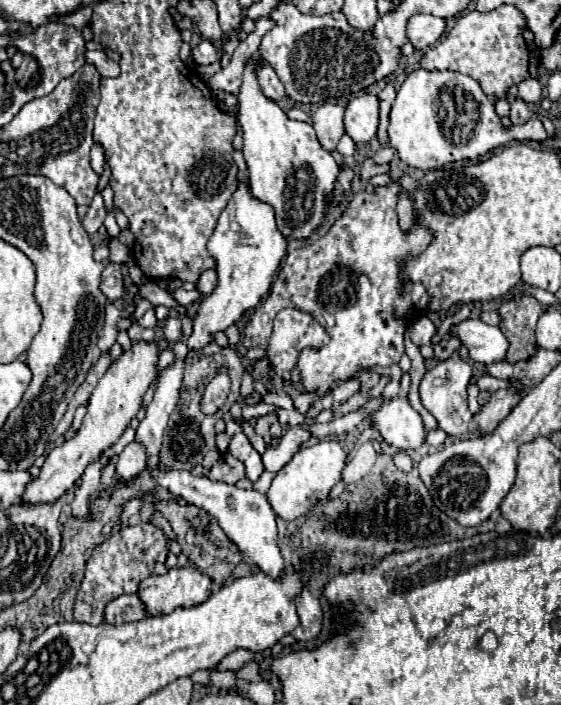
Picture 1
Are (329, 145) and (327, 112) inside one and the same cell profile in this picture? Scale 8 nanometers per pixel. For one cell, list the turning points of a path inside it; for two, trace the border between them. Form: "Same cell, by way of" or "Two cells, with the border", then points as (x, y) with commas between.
Same cell, by way of (327, 143)

